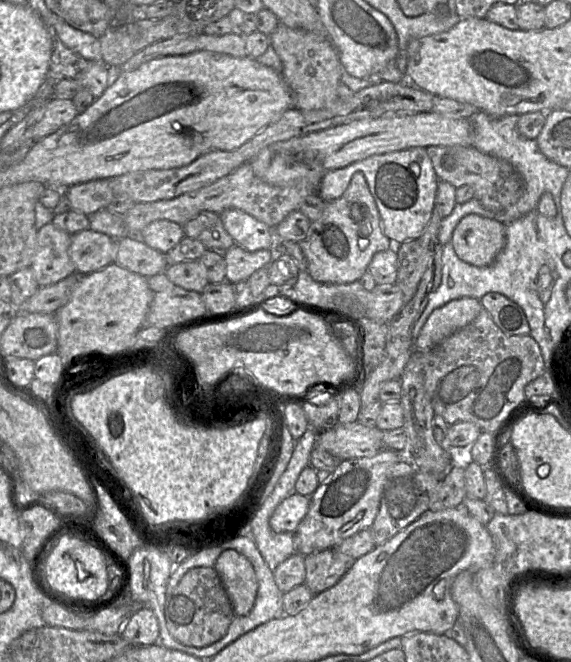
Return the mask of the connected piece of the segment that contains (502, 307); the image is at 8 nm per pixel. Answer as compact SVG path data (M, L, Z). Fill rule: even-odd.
M487 293L479 301L505 335L530 335L526 315L517 303L500 293Z

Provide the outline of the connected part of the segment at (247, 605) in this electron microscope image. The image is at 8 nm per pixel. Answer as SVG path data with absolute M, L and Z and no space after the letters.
M234 549L223 551L214 569L231 601L234 616L246 616L254 607L258 579L251 562Z

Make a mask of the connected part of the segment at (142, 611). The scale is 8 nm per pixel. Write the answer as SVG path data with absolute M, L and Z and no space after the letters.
M140 607L124 624L120 635L132 646L149 646L159 642L159 624L148 607Z

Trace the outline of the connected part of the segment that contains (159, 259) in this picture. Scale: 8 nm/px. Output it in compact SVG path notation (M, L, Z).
M124 237L117 241L115 262L146 278L164 273L166 254L146 245L140 237Z

